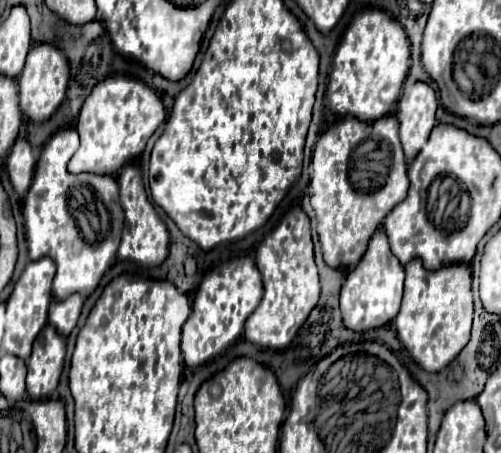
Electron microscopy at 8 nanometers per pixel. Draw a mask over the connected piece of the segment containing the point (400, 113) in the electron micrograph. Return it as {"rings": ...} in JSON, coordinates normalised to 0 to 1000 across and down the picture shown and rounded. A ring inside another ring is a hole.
{"rings":[[[848,179],[808,183],[788,258],[796,263],[796,298],[812,355],[828,351],[828,342],[852,316],[860,285],[872,276],[868,241],[868,201]]]}

